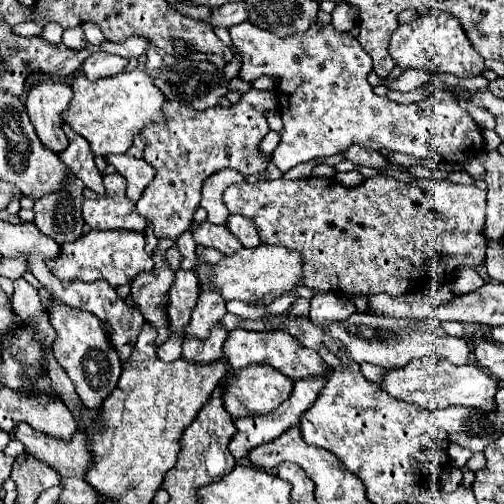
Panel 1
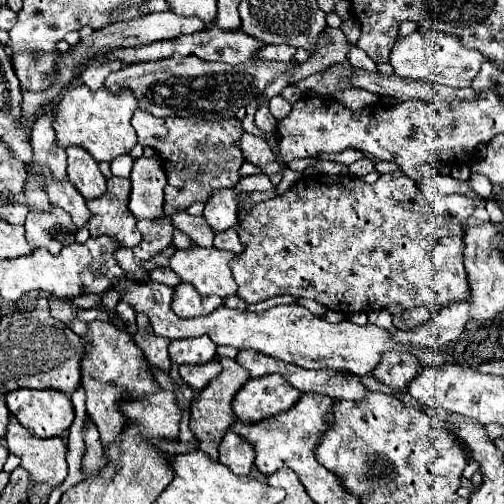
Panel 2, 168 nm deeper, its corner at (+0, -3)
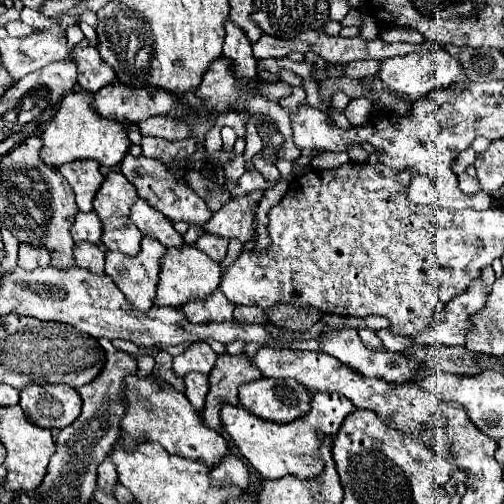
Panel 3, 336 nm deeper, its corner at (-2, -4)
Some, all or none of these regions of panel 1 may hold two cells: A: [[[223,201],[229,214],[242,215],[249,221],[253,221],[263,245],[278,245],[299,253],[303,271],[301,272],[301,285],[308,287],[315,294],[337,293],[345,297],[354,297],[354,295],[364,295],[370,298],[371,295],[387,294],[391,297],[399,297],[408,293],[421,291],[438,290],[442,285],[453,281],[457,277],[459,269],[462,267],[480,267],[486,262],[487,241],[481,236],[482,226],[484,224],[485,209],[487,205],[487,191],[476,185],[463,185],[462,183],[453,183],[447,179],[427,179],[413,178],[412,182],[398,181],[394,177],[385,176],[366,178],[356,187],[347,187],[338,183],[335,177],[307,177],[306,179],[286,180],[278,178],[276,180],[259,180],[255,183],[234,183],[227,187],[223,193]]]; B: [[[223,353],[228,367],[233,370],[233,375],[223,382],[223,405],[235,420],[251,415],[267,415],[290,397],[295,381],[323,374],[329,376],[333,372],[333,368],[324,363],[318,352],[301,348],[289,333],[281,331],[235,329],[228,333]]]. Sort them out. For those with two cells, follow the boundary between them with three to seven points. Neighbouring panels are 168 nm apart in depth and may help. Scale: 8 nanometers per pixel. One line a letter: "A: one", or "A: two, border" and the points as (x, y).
A: one
B: two, border (233, 371), (249, 365), (262, 363), (279, 370), (294, 382)

